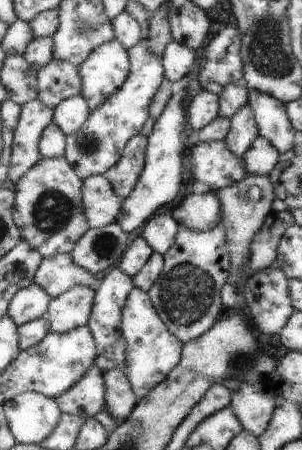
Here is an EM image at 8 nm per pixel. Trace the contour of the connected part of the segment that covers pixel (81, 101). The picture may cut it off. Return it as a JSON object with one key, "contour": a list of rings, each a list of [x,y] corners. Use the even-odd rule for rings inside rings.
{"contour":[[[83,94],[71,99],[65,99],[55,108],[55,119],[63,131],[69,136],[71,133],[81,131],[89,117],[91,117],[91,106]]]}

